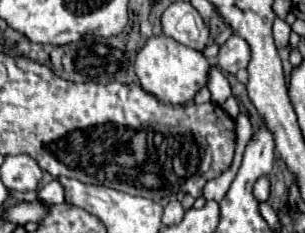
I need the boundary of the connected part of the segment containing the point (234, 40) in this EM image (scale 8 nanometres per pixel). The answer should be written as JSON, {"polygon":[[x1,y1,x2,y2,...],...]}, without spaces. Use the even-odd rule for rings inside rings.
{"polygon":[[233,35,219,47,217,61,223,71,235,75,239,69,245,69,249,63,249,45,241,37]]}

